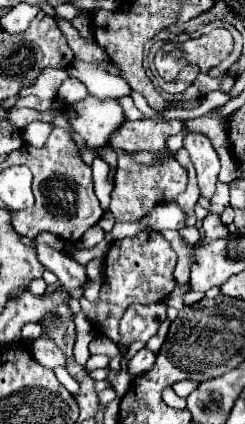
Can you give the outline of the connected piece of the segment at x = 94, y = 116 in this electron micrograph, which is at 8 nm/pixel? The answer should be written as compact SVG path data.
M92 95L76 105L70 105L66 109L66 115L72 127L90 147L104 145L110 139L112 131L124 123L124 115L116 99L102 101Z

